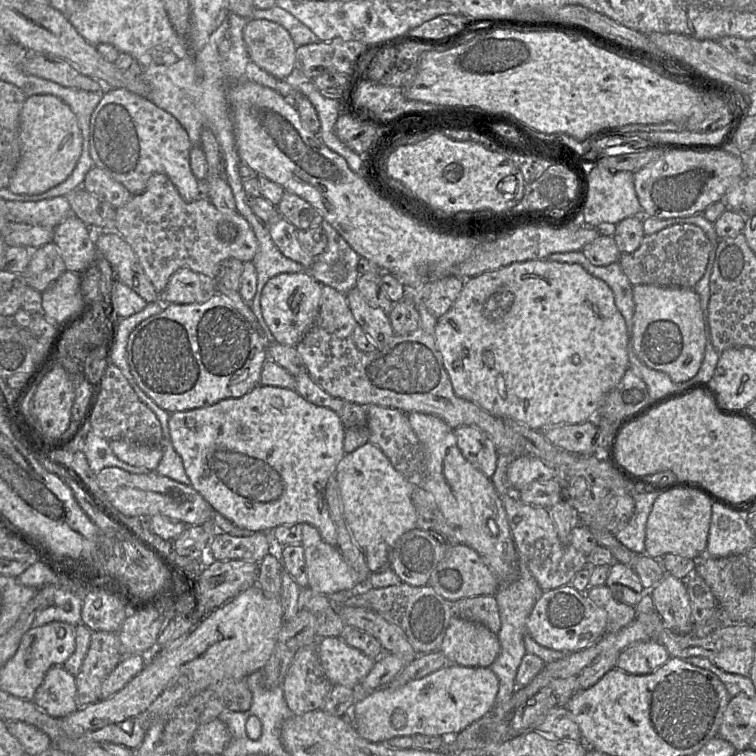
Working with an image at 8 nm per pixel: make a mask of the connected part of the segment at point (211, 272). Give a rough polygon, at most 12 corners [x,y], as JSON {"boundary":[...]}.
{"boundary":[[167,175],[116,209],[158,294],[180,268],[210,282],[258,242],[236,210],[185,202]]}

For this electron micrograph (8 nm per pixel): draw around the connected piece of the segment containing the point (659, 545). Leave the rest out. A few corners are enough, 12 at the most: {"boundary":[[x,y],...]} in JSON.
{"boundary":[[694,488],[660,493],[645,554],[699,560],[712,502]]}

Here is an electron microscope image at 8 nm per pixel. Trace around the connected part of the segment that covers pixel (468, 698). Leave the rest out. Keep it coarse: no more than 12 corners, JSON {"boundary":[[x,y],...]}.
{"boundary":[[449,663],[354,703],[372,743],[451,738],[494,708],[489,667]]}

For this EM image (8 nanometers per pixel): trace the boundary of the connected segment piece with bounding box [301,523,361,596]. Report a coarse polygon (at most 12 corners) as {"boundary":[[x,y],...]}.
{"boundary":[[301,524],[308,588],[361,587],[336,546]]}

